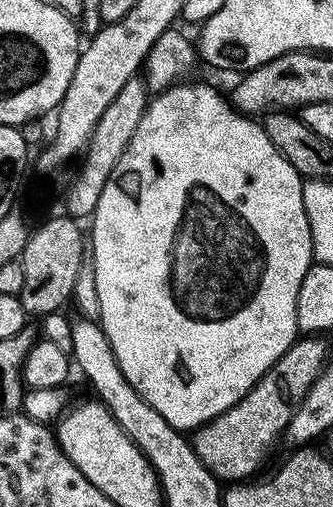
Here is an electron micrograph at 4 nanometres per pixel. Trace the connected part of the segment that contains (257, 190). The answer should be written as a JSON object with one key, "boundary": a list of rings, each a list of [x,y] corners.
{"boundary":[[[176,84],[166,92],[156,95],[150,101],[142,118],[142,123],[139,124],[138,131],[135,132],[130,146],[114,170],[114,174],[110,177],[106,187],[103,188],[102,198],[98,200],[96,214],[91,218],[91,224],[93,224],[93,236],[91,232],[91,269],[94,274],[94,280],[97,282],[99,304],[101,305],[99,325],[105,331],[105,335],[109,337],[111,348],[119,360],[119,368],[123,368],[123,376],[127,376],[127,380],[133,385],[135,392],[139,392],[139,396],[143,396],[143,400],[147,400],[147,404],[151,404],[151,408],[155,408],[155,412],[159,412],[159,416],[163,416],[163,420],[167,420],[167,424],[171,424],[171,428],[182,432],[199,431],[208,425],[209,422],[213,422],[215,419],[223,416],[229,409],[235,408],[240,401],[244,400],[256,388],[259,382],[263,380],[265,374],[292,349],[294,343],[299,338],[299,331],[297,329],[299,288],[303,288],[303,280],[307,276],[307,272],[315,264],[313,241],[311,240],[311,224],[307,220],[307,208],[305,207],[305,182],[300,172],[288,162],[284,155],[281,154],[279,148],[268,138],[264,125],[260,121],[246,118],[245,115],[240,114],[234,108],[232,101],[226,95],[224,98],[219,91],[212,90],[209,86],[189,85]]]}

